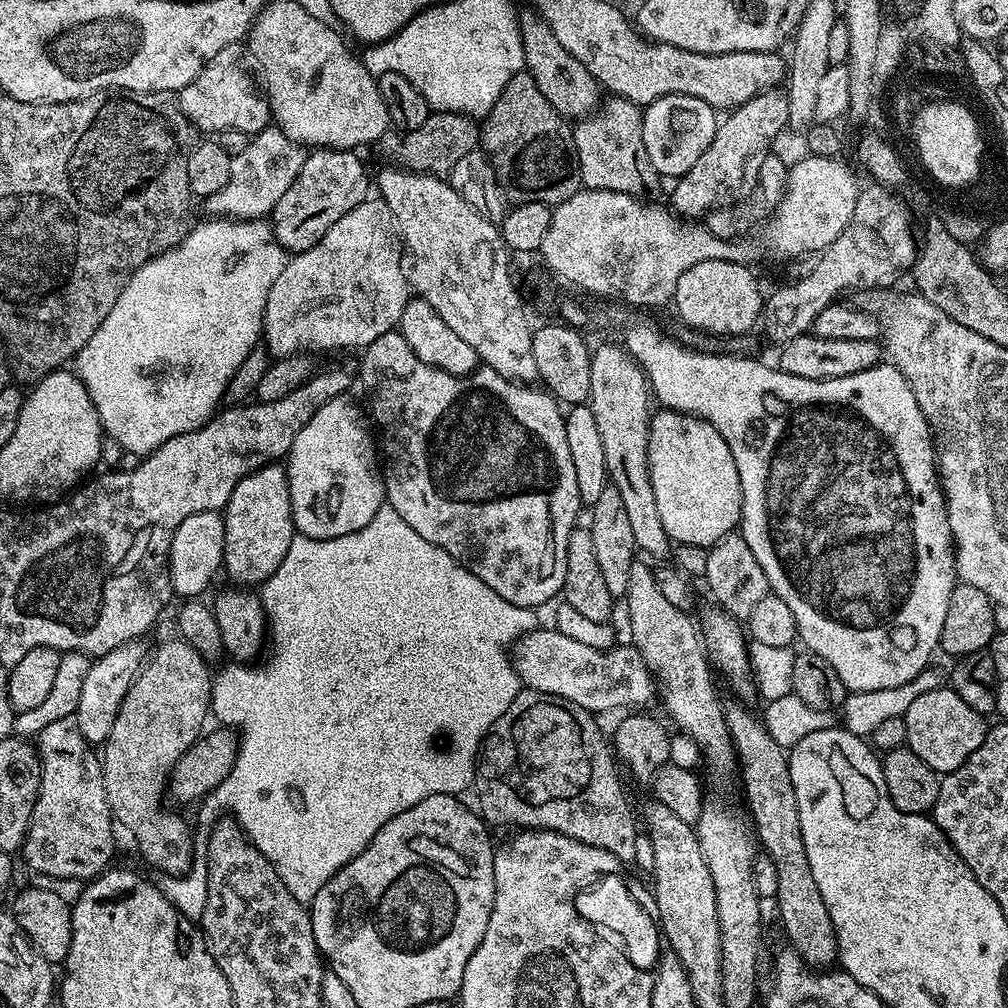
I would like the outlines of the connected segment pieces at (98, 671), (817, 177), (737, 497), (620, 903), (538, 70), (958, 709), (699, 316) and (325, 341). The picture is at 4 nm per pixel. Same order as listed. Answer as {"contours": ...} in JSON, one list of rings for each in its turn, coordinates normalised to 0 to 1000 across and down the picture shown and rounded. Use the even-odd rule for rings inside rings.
{"contours":[[[[139,637],[122,639],[109,645],[105,650],[96,651],[91,655],[89,669],[85,669],[85,678],[81,680],[81,692],[77,692],[73,711],[88,738],[99,740],[107,733],[109,724],[113,720],[113,712],[144,658],[145,646],[143,647],[141,640],[142,638]]],[[[803,153],[783,166],[782,186],[772,205],[757,223],[758,238],[768,257],[784,258],[801,250],[813,252],[824,244],[835,228],[839,228],[853,195],[855,182],[835,158]]],[[[655,407],[652,413],[650,410],[646,414],[643,423],[643,469],[653,498],[653,511],[657,514],[664,537],[703,545],[733,521],[736,486],[728,450],[724,450],[724,442],[716,431],[694,414],[685,409],[666,407]]],[[[614,866],[595,869],[582,875],[570,891],[570,899],[575,909],[599,922],[606,928],[613,928],[625,954],[639,963],[648,961],[657,946],[657,923],[652,912],[627,889],[622,877]]],[[[538,20],[524,26],[522,24],[517,36],[521,68],[530,77],[542,99],[563,118],[571,119],[586,114],[597,97],[596,86],[587,73],[556,44],[550,32]]],[[[942,681],[923,684],[921,688],[912,689],[896,708],[896,712],[901,733],[899,741],[911,748],[919,760],[934,768],[950,764],[950,760],[954,760],[954,756],[958,756],[958,752],[962,752],[962,748],[974,740],[981,723],[981,719],[976,718],[974,707],[962,704],[962,700],[958,700],[958,696],[954,696],[954,692],[950,692]]],[[[723,258],[692,260],[673,276],[669,307],[684,326],[694,331],[728,333],[751,324],[756,313],[759,295],[754,294],[754,282],[746,275],[747,267]],[[707,329],[707,330],[706,330]]],[[[366,196],[355,204],[351,204],[351,208],[347,208],[347,212],[339,212],[339,216],[335,216],[335,220],[331,220],[331,224],[327,224],[327,228],[323,228],[323,232],[319,232],[319,236],[315,236],[315,240],[312,244],[308,244],[308,248],[293,251],[283,262],[280,272],[276,272],[276,276],[272,276],[272,284],[268,284],[268,292],[264,296],[260,341],[266,344],[266,349],[270,355],[293,353],[299,347],[306,347],[302,345],[311,345],[313,349],[323,349],[327,345],[335,344],[336,341],[341,345],[360,347],[365,344],[367,339],[371,339],[379,331],[390,328],[396,322],[399,310],[406,296],[407,283],[400,265],[400,243],[397,241],[396,233],[392,228],[389,213],[381,198]]]]}

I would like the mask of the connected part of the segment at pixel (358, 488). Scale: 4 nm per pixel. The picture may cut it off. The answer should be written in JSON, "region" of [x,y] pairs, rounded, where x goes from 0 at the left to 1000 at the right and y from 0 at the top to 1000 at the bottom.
{"region":[[[338,391],[327,395],[327,399],[317,404],[315,411],[312,411],[312,415],[308,415],[308,419],[296,427],[296,435],[292,435],[292,442],[285,450],[290,518],[293,527],[299,532],[322,536],[357,528],[359,522],[363,522],[367,514],[371,514],[371,510],[382,503],[381,470],[375,455],[375,440],[358,402],[353,402],[347,394]]]}

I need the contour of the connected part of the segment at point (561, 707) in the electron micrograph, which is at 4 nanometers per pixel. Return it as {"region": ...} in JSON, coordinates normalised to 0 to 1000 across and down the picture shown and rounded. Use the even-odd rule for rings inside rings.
{"region":[[[517,685],[484,727],[474,751],[470,784],[474,786],[474,804],[480,815],[489,820],[557,825],[585,839],[600,841],[616,855],[630,854],[631,813],[611,767],[612,755],[604,731],[599,731],[591,714],[588,707],[562,692]]]}

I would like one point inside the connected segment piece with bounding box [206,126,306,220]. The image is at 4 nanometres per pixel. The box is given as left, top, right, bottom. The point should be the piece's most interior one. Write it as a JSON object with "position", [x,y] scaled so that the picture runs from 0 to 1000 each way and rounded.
{"position":[257,174]}

